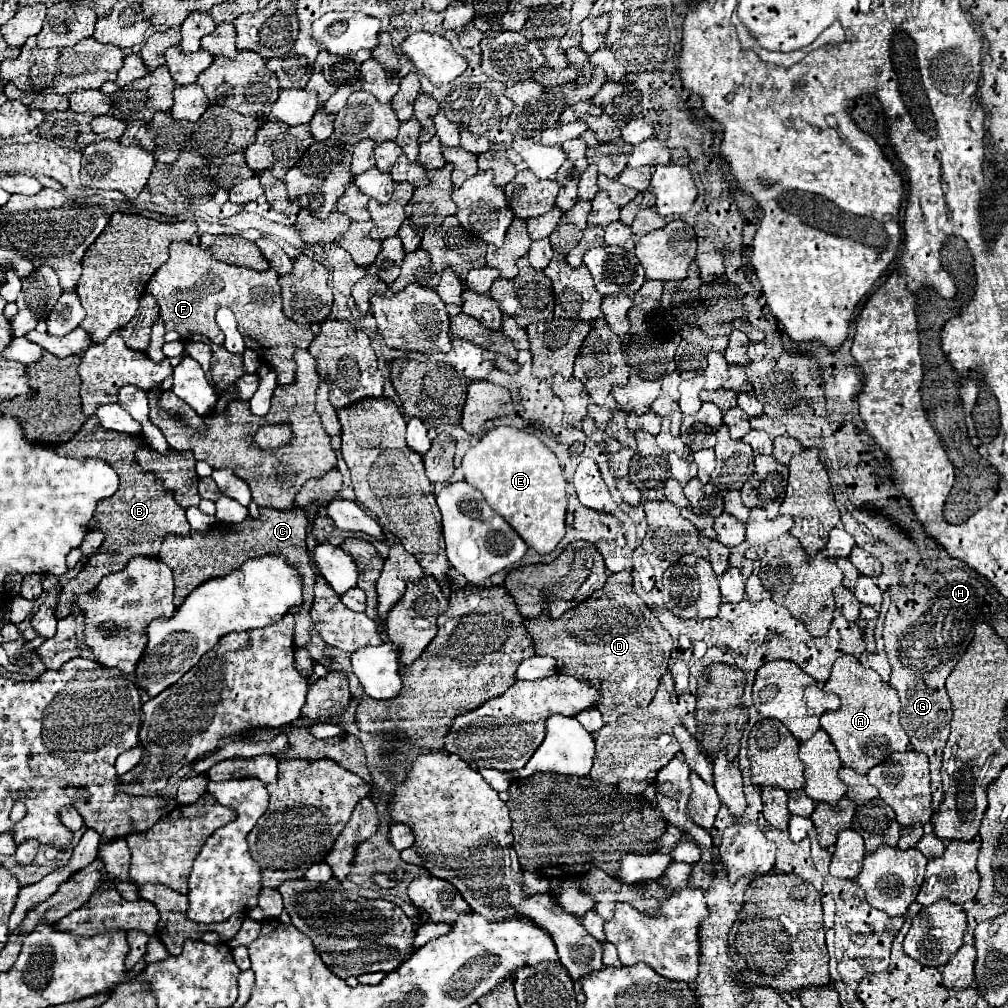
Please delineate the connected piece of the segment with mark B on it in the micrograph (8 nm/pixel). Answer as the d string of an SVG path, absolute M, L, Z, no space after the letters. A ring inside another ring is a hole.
M88 417L88 421L82 425L82 429L66 443L60 445L48 445L52 451L58 455L74 457L74 459L104 459L110 463L110 467L118 473L120 477L120 487L116 495L98 501L98 507L94 511L94 517L88 523L88 529L104 533L104 543L100 551L92 557L86 559L84 567L80 573L62 589L60 603L64 605L64 613L70 613L70 605L74 603L74 597L80 593L90 591L100 577L106 573L114 573L126 567L126 563L136 557L136 555L146 555L146 557L156 557L160 553L160 545L166 535L190 535L190 523L186 519L186 513L176 501L172 501L172 493L168 493L162 483L154 477L154 473L144 471L136 459L134 451L138 449L138 443L134 439L128 439L126 433L102 429L98 425L96 417Z

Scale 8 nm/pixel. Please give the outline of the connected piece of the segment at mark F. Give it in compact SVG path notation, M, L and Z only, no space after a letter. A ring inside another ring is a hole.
M192 243L170 245L170 257L150 277L146 293L156 299L164 329L178 331L182 341L192 341L194 335L206 335L212 343L222 345L222 331L214 317L220 307L228 307L236 315L238 331L242 333L246 347L256 351L264 363L270 363L276 369L278 383L294 381L294 349L306 349L314 339L310 329L298 327L282 313L282 297L274 269L258 273L248 267L234 267L212 259Z

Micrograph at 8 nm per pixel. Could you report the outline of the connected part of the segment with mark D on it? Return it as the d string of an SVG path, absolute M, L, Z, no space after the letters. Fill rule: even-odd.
M626 571L608 575L602 589L594 591L592 597L566 611L562 617L550 619L548 615L540 615L536 619L526 619L524 627L534 639L536 655L554 657L558 673L586 679L600 691L598 709L604 723L614 723L618 717L636 713L650 705L656 695L660 677L668 671L672 637L666 629L662 629L660 621L646 607L646 603L634 593L632 575ZM650 653L654 653L656 659L656 675L646 679Z

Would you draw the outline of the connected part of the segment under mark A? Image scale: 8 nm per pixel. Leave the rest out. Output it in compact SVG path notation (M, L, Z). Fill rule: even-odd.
M842 655L836 659L824 691L840 697L840 709L826 711L820 717L820 727L830 735L842 765L852 767L858 773L868 773L890 753L908 749L910 739L898 719L900 701L896 689L884 683L876 671L864 667L854 655Z

